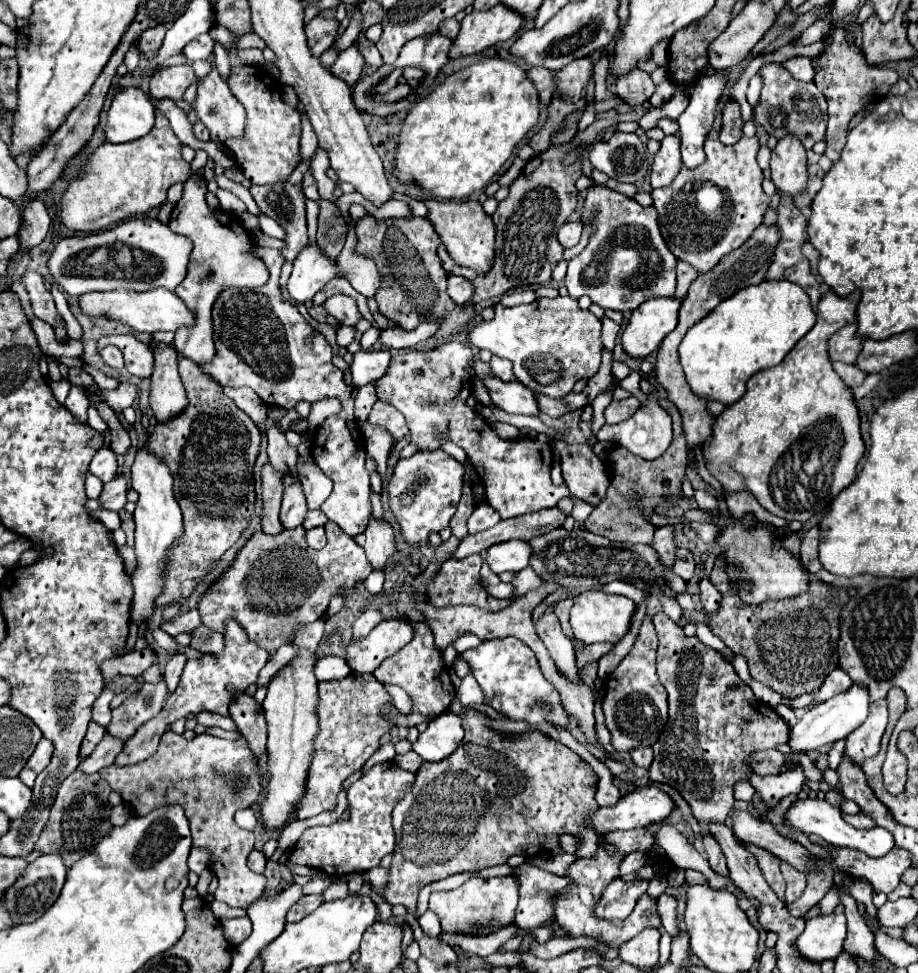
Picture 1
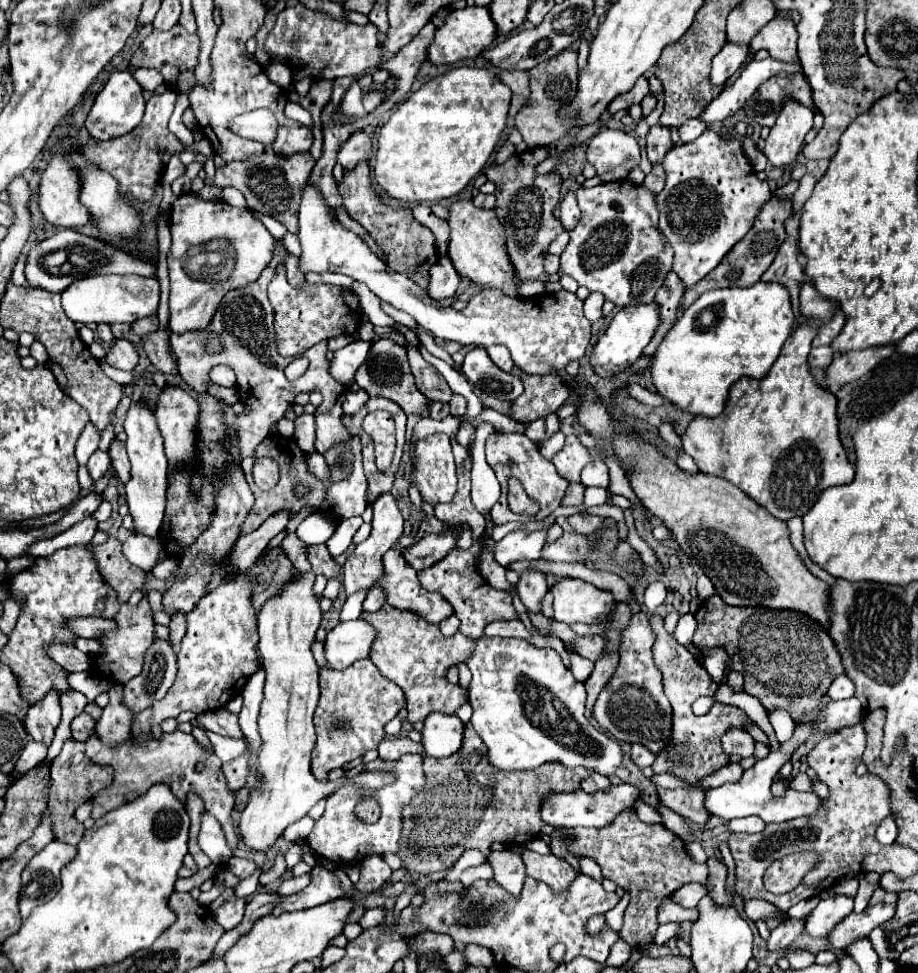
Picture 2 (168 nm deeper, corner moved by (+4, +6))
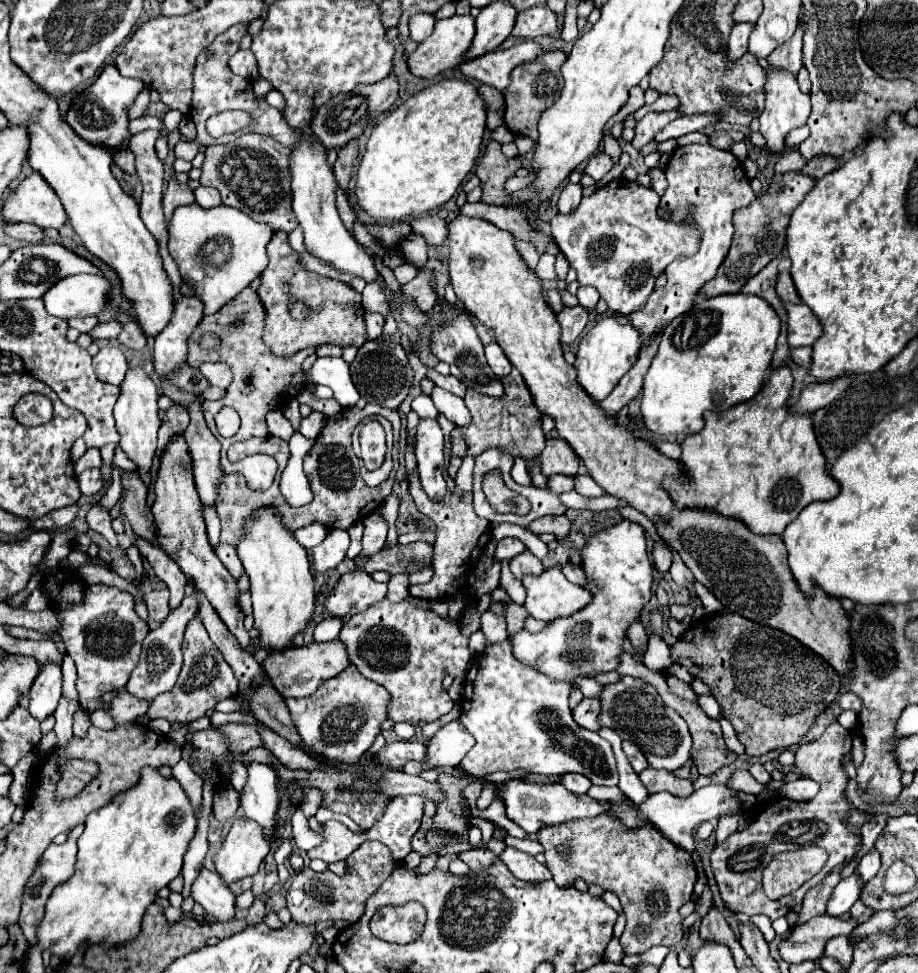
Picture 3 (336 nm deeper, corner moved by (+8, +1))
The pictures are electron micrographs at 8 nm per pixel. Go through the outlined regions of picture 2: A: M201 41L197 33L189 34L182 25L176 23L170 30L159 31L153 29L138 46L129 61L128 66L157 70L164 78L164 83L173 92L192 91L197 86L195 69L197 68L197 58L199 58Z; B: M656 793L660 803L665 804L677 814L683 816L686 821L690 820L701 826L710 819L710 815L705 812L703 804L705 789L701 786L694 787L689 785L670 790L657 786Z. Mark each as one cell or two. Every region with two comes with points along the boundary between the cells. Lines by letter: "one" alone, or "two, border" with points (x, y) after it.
A: one
B: one

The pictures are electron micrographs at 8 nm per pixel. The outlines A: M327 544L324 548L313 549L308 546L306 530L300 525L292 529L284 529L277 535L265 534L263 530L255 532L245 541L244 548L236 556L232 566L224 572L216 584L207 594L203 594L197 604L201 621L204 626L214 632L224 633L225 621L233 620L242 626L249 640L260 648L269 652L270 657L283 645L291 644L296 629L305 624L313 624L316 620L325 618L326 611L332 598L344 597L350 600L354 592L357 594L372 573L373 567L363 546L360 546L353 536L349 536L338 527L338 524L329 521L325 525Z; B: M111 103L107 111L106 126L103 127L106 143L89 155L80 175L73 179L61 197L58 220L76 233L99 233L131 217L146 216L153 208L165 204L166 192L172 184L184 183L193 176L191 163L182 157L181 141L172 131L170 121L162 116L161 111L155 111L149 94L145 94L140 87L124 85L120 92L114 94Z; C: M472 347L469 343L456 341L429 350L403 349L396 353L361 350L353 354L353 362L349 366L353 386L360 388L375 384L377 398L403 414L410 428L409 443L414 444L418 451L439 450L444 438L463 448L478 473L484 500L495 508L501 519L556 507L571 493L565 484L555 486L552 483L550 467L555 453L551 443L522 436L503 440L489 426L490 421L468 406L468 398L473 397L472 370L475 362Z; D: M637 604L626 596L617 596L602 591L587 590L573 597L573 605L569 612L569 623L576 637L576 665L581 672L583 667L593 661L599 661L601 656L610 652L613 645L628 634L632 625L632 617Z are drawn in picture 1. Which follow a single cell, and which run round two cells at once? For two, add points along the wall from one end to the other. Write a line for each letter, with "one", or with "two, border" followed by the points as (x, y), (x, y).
A: one
B: two, border (155, 111), (154, 125), (145, 135), (122, 143), (106, 141)
C: two, border (394, 353), (386, 373), (374, 383)
D: two, border (578, 643), (586, 645), (595, 642), (609, 642), (612, 645)

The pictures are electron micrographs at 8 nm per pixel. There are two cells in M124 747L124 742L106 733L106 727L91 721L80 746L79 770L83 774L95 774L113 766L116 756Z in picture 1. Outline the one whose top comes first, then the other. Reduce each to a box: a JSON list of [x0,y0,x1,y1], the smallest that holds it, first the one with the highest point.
[[79,721,106,760],[79,734,124,774]]

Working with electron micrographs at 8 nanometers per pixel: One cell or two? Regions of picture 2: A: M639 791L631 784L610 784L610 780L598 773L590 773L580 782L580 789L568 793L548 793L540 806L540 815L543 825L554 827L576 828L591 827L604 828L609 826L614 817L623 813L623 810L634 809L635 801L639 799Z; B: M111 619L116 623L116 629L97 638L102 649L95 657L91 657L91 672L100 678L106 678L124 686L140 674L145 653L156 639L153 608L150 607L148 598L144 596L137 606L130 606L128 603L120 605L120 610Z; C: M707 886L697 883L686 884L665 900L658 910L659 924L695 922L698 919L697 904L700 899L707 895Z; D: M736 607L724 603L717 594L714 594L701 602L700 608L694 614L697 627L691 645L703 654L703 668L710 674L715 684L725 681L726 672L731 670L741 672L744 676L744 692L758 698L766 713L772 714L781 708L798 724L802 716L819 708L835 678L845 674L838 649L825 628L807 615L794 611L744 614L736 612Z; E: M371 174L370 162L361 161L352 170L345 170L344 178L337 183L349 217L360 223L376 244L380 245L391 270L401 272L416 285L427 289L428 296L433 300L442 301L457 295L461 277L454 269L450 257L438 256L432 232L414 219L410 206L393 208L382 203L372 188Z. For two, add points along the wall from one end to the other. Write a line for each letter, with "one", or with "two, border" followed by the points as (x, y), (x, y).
A: two, border (611, 785), (591, 792), (580, 789)
B: one
C: two, border (670, 898), (688, 908), (696, 907)
D: two, border (703, 654), (715, 648), (721, 648), (726, 654), (726, 671)
E: two, border (438, 256), (437, 260), (428, 270), (427, 288)

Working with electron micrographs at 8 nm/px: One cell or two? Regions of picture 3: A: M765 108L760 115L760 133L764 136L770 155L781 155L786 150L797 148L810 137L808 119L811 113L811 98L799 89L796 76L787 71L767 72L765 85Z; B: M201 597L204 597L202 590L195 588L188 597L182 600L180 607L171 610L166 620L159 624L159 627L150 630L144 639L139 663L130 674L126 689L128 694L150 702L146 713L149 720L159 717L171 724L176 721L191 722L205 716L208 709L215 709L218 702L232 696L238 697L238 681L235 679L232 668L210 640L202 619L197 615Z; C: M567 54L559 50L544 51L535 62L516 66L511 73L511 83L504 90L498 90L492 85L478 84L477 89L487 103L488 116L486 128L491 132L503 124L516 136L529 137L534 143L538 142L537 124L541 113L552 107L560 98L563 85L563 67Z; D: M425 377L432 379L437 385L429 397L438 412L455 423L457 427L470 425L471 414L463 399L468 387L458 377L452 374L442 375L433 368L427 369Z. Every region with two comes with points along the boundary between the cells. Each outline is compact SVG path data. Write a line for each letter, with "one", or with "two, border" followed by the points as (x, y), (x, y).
A: two, border (806, 124), (794, 128), (785, 137), (786, 149)
B: two, border (196, 613), (185, 624), (180, 644), (182, 663), (174, 685), (150, 702)
C: two, border (503, 90), (504, 107), (504, 123)
D: two, border (436, 386), (441, 386), (462, 398)

